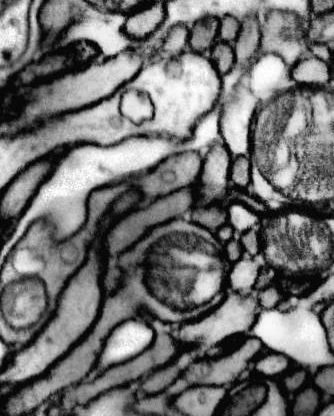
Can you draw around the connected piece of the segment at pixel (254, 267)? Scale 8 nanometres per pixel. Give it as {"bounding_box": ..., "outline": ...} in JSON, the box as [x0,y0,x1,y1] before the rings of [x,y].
{"bounding_box":[228,252,262,294],"outline":[[[244,252],[242,258],[232,266],[232,270],[228,274],[228,286],[240,294],[248,294],[248,292],[252,292],[260,270],[262,270],[262,266],[258,262],[254,262],[254,258],[248,252]]]}

